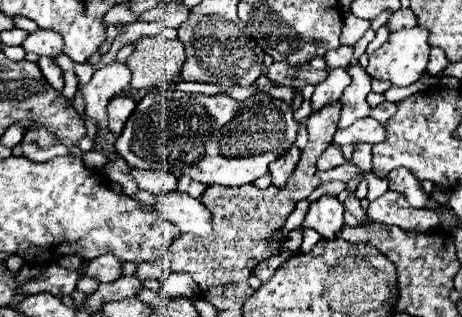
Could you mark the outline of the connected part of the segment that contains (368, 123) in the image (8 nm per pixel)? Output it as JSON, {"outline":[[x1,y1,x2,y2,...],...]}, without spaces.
{"outline":[[365,118,365,120,357,120,355,124,351,124,345,130,337,130,333,144,337,144,337,146,359,144,359,142,375,144,375,142,383,142,383,140,385,140,385,128,377,120]]}

